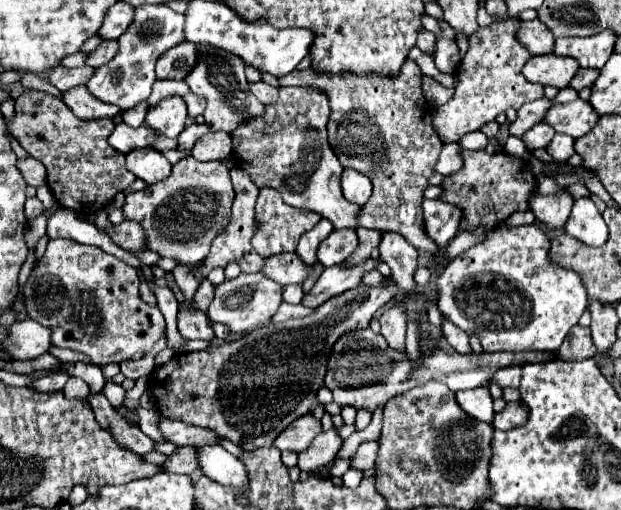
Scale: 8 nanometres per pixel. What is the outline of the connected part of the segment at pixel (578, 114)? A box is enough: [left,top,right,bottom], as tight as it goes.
[544,98,598,138]

